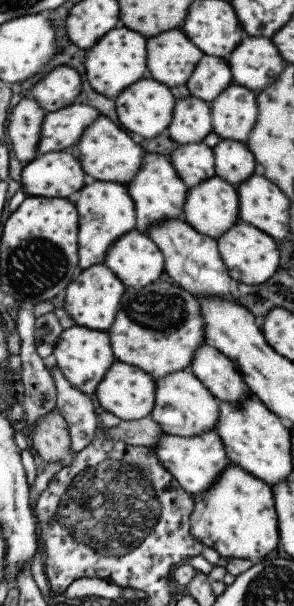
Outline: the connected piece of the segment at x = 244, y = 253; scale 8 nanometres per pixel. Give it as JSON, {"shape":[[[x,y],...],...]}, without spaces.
{"shape":[[[236,220],[230,228],[216,240],[220,260],[228,271],[229,277],[245,285],[259,285],[268,280],[278,266],[278,249],[276,241],[265,232]]]}

